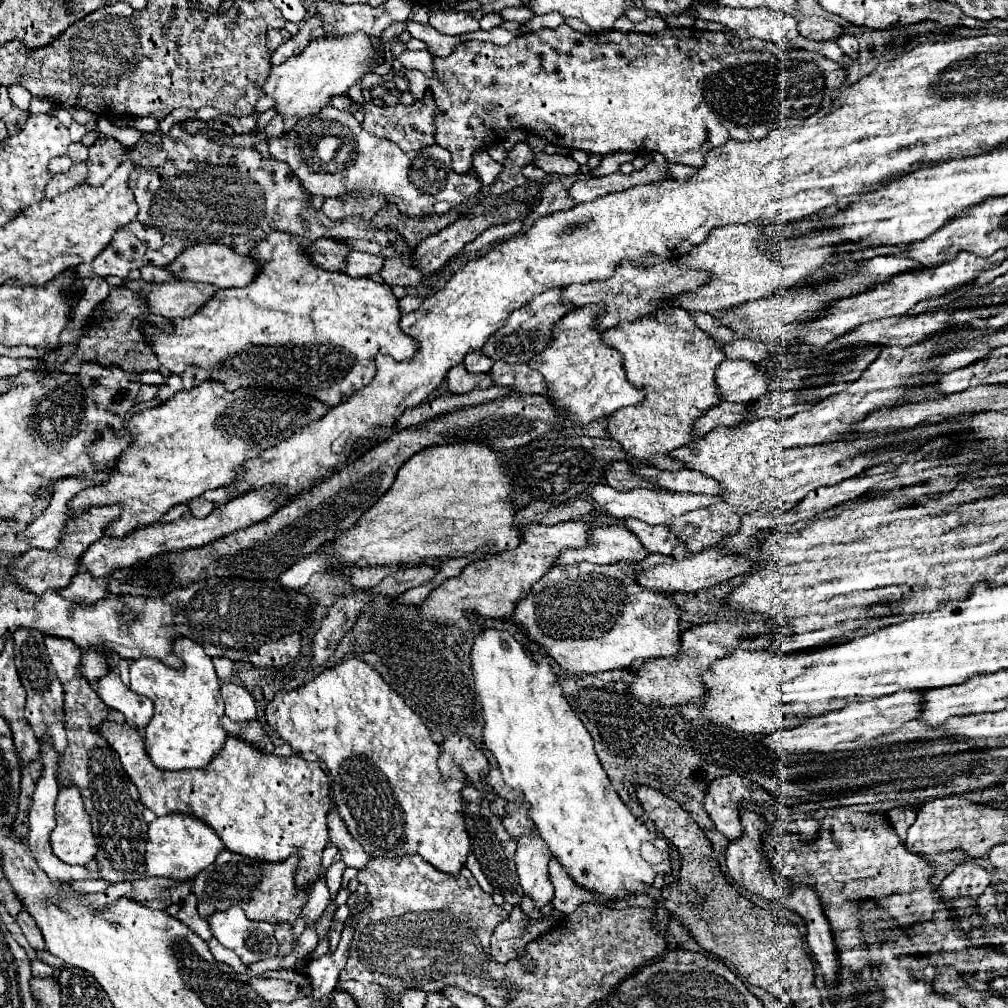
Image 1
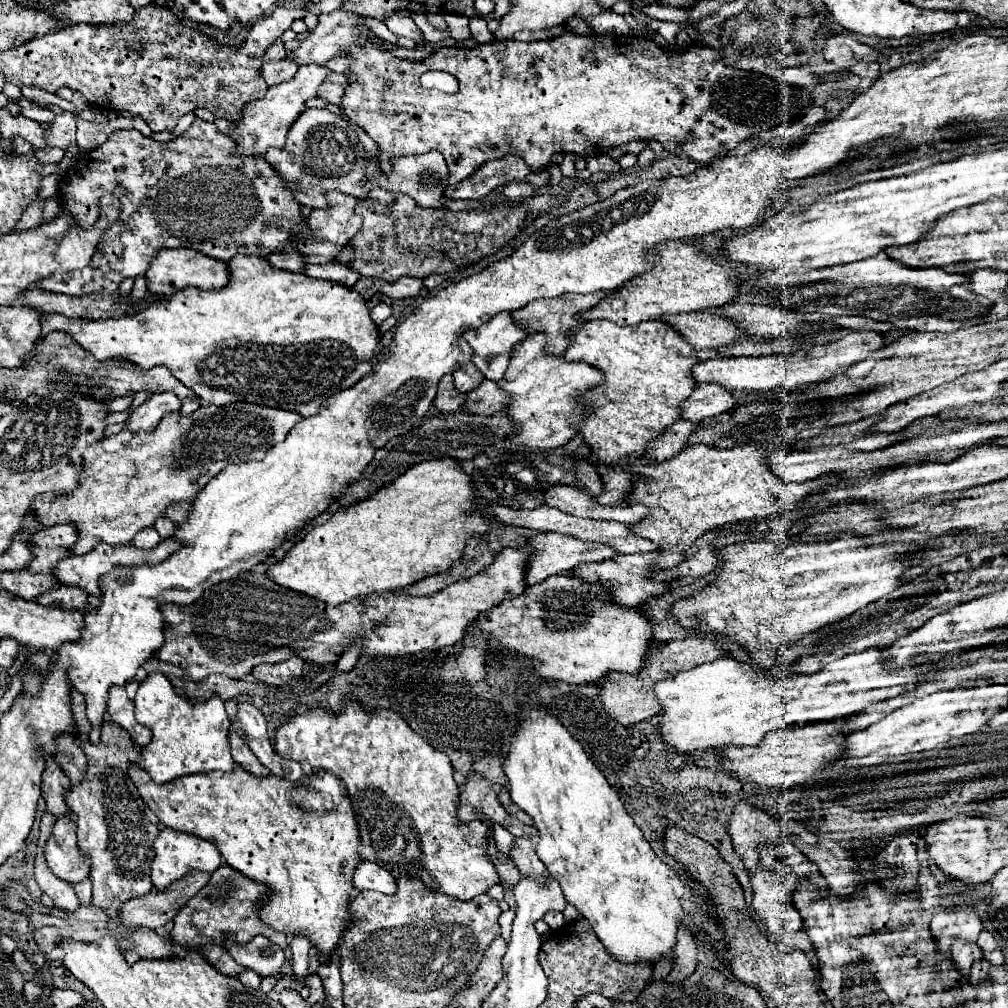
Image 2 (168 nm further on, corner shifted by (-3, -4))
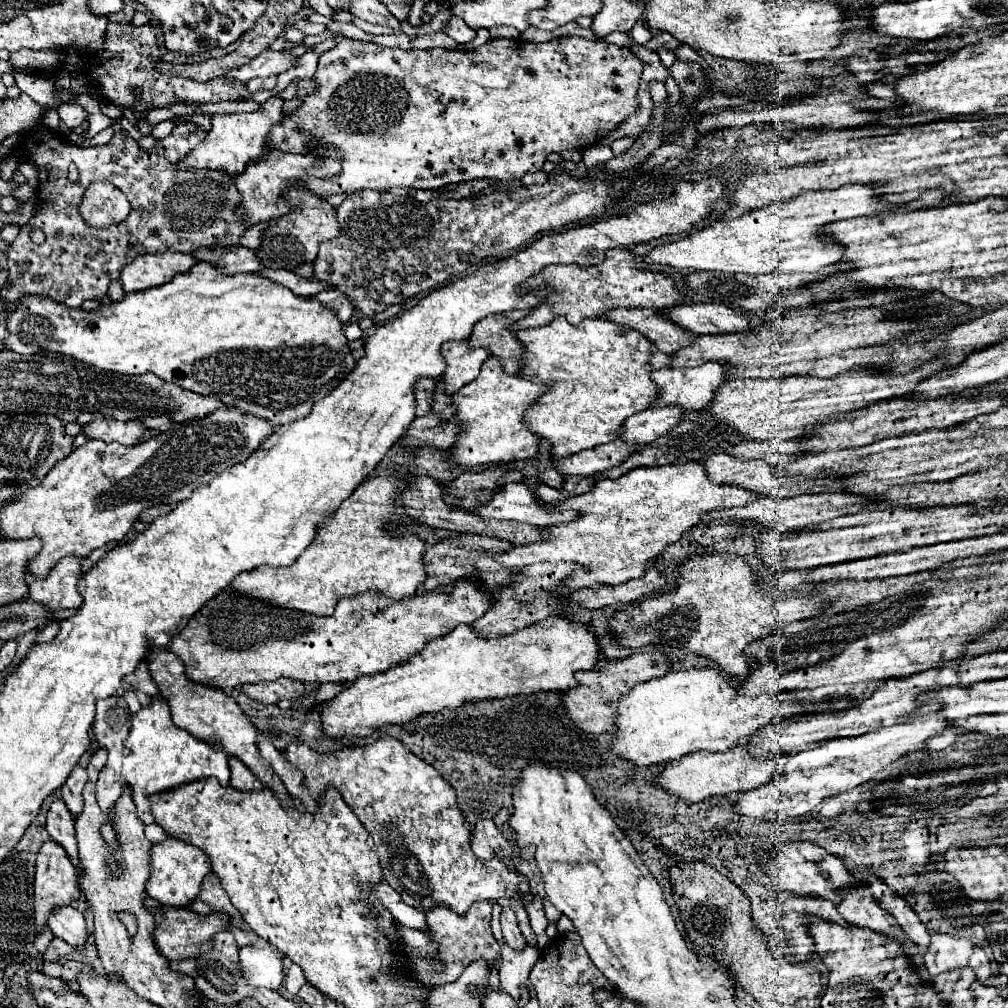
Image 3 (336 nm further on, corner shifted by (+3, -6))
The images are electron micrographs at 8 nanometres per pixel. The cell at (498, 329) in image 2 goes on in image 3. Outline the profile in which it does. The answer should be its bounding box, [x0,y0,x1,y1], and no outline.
[442,340,490,394]

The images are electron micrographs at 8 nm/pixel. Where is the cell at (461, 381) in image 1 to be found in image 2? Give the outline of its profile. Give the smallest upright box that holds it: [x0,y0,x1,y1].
[434,376,464,414]

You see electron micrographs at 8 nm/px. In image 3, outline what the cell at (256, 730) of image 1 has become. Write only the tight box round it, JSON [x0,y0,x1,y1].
[228,756,264,790]

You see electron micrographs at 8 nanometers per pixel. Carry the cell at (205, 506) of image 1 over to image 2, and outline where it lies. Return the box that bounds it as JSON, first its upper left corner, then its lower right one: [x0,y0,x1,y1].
[164,502,190,522]

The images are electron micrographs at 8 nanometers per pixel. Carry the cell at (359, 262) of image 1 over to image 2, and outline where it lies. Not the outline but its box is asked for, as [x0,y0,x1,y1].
[302,262,360,286]

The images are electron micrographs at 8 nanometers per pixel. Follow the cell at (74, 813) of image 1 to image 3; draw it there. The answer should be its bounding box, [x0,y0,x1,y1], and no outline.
[34,840,80,930]

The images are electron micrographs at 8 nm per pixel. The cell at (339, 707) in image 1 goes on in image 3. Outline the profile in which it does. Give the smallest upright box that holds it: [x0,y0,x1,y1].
[286,736,530,914]

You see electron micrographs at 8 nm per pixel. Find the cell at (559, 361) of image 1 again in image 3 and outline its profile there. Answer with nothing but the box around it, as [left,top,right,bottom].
[450,356,550,466]

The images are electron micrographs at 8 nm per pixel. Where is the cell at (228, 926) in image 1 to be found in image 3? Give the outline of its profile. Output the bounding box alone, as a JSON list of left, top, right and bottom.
[238,946,282,990]

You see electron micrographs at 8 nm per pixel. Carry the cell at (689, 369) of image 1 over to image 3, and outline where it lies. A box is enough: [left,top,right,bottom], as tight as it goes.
[518,318,660,460]

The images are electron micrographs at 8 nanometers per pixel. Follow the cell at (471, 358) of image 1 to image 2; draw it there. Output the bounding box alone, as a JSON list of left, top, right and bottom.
[452,362,482,394]

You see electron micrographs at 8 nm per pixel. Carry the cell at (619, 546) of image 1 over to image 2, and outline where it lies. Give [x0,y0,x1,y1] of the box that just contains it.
[526,534,616,584]

